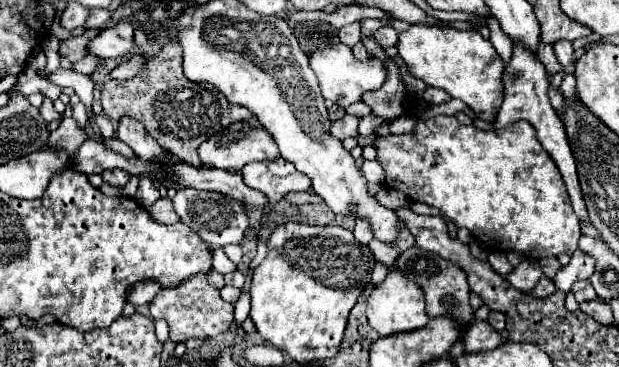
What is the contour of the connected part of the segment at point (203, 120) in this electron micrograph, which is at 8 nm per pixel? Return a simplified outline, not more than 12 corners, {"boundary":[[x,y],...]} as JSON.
{"boundary":[[166,43],[140,75],[108,79],[114,125],[136,119],[162,147],[202,167],[200,143],[250,117],[188,81]]}

